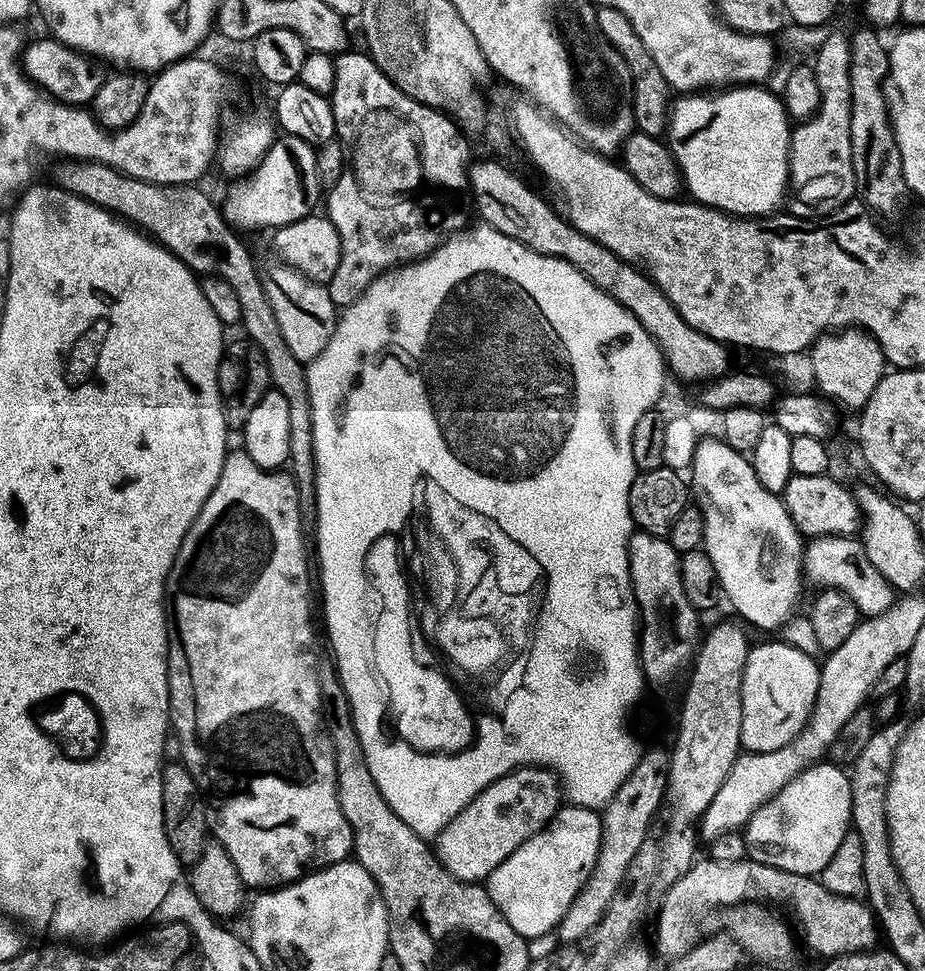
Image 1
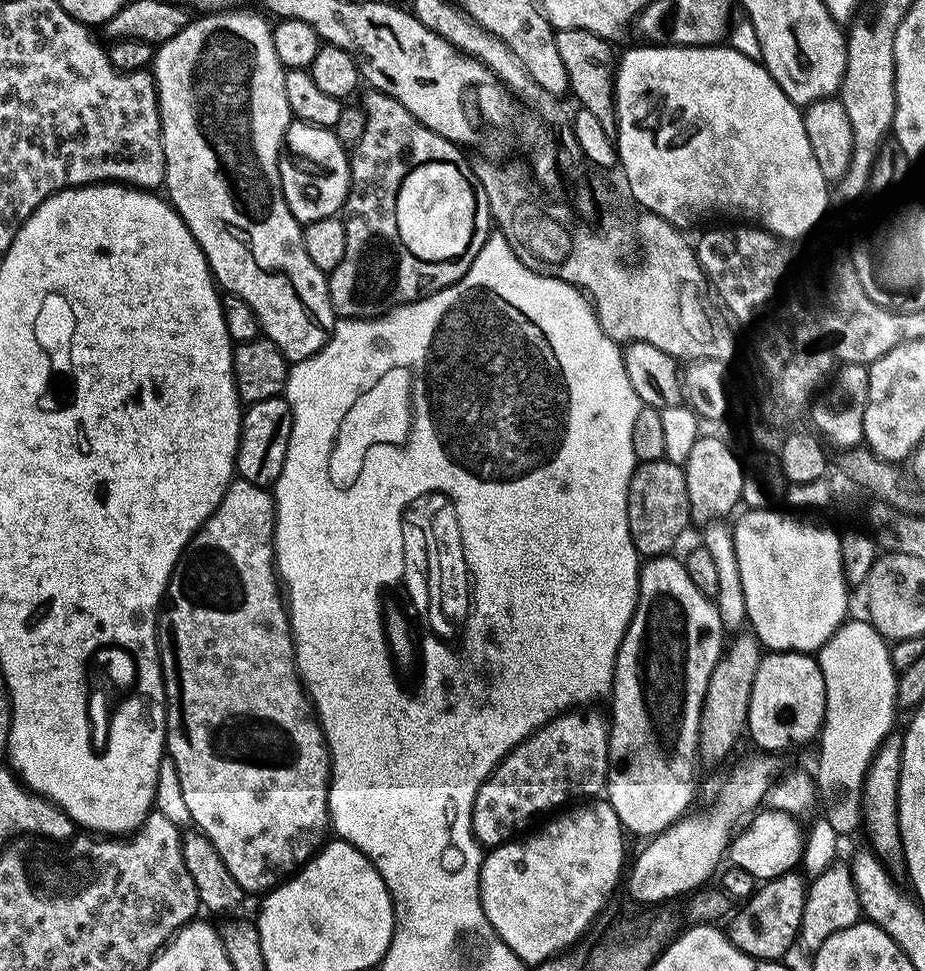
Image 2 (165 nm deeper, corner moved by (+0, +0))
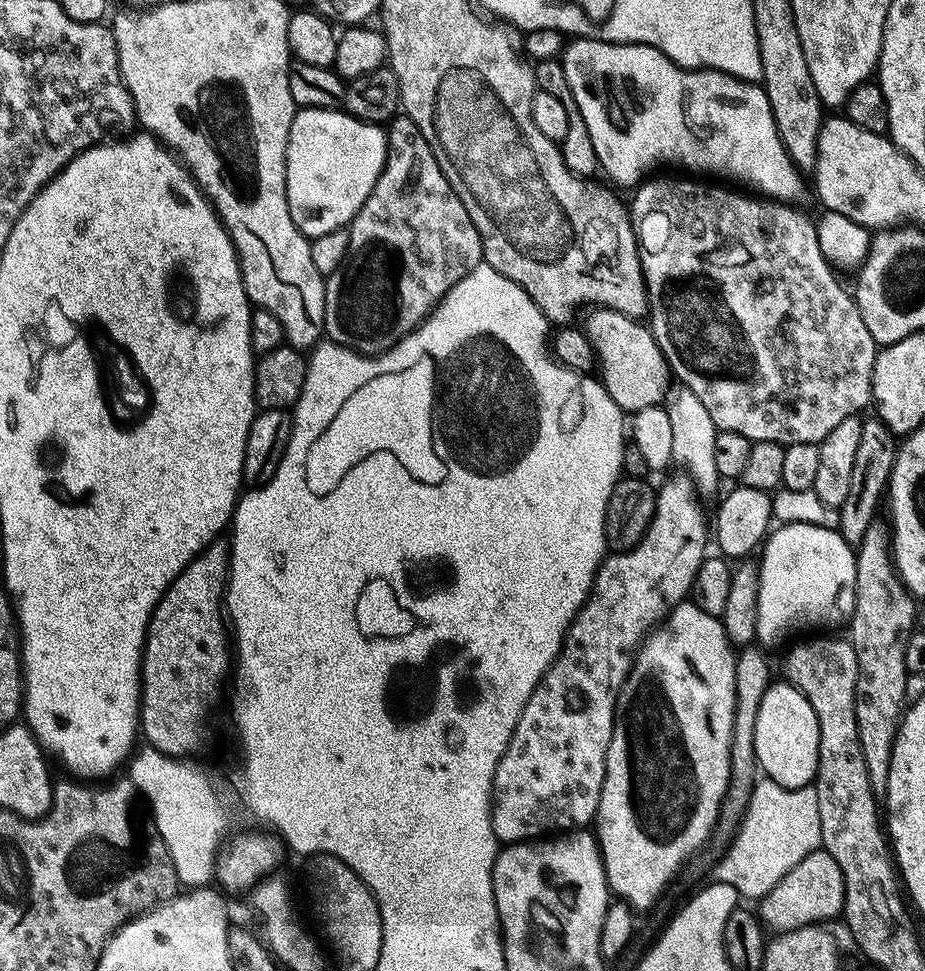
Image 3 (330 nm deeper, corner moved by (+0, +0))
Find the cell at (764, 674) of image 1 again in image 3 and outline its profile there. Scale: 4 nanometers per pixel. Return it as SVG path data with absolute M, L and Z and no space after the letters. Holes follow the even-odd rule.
M787 682L769 684L762 698L762 706L758 706L758 722L754 726L754 750L759 771L776 782L778 786L800 788L811 785L816 779L819 741L820 731L818 718L814 714L814 706L806 702L806 698L793 684Z

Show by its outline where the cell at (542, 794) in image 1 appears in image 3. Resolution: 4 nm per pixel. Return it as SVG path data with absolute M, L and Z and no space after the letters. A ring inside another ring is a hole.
M679 475L670 477L661 486L643 538L628 552L613 551L605 555L592 583L591 595L564 635L560 655L545 670L514 726L514 734L492 779L492 829L497 841L505 845L532 842L565 830L580 830L595 821L620 689L645 636L671 609L689 599L698 566L702 566L710 548L710 520L704 517L701 493L687 475Z

